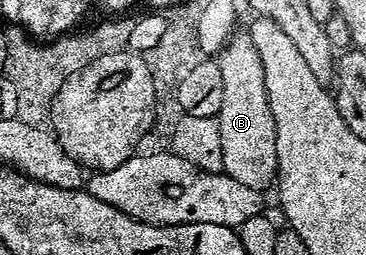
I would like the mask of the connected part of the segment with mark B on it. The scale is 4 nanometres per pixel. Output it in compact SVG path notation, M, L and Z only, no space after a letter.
M242 28L234 29L233 33L229 35L228 42L221 47L219 51L219 61L221 64L221 71L223 72L223 108L219 108L217 113L217 131L219 132L219 144L221 145L221 169L224 173L229 174L235 180L239 180L239 184L247 184L247 188L255 188L258 191L264 191L264 186L269 186L273 182L273 177L278 177L279 174L279 118L275 113L275 106L269 103L269 82L265 79L267 68L263 64L263 60L259 60L259 48L255 48L253 43L252 33L248 29Z

